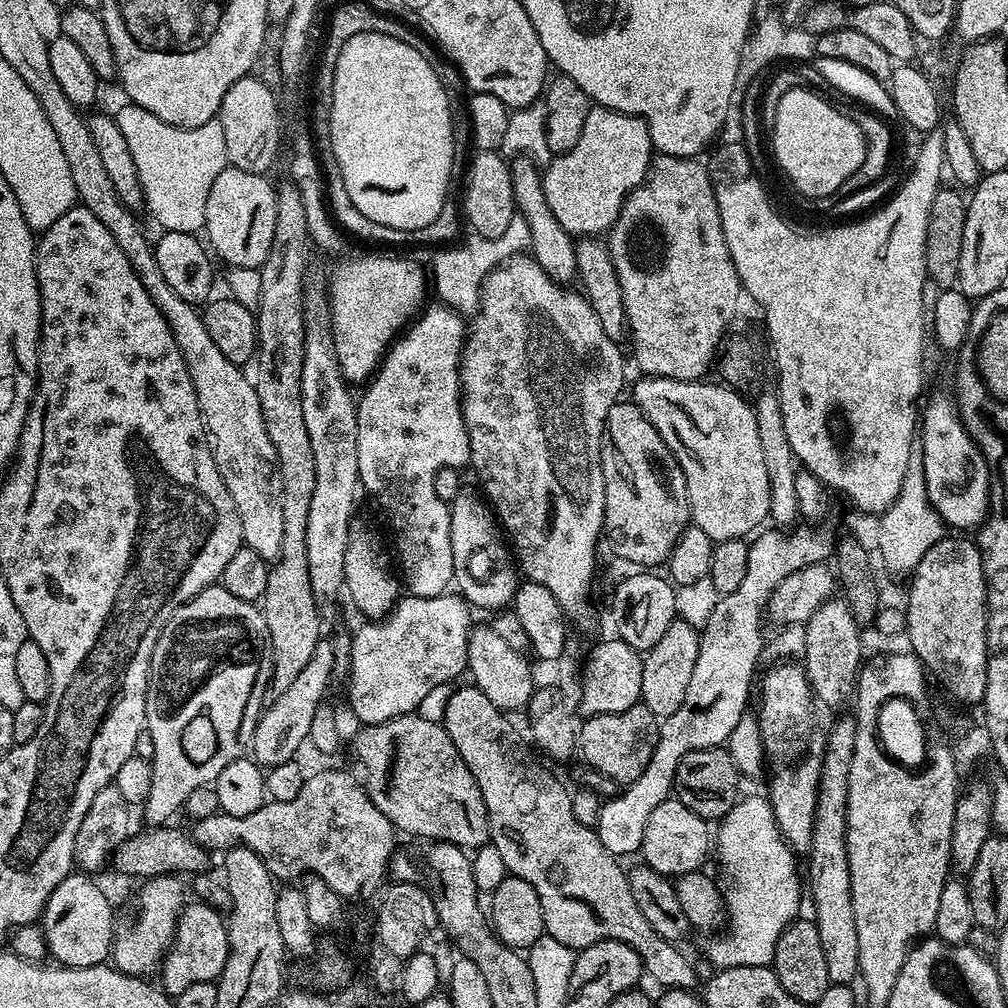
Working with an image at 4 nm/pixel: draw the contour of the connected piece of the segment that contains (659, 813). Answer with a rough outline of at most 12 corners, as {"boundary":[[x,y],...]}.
{"boundary":[[681,800],[650,814],[639,855],[677,878],[705,867],[710,824]]}

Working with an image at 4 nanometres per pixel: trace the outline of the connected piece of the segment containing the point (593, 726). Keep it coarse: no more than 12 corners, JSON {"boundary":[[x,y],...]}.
{"boundary":[[643,703],[587,717],[578,752],[605,781],[633,784],[660,737]]}

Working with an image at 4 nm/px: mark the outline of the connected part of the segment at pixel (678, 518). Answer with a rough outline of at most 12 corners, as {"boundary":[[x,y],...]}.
{"boundary":[[635,402],[604,420],[603,539],[632,566],[689,527],[682,466]]}

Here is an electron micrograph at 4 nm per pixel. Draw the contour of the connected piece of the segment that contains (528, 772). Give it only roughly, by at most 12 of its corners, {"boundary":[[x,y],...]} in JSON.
{"boundary":[[475,686],[442,721],[486,802],[490,843],[534,886],[544,931],[692,968],[642,918],[572,792]]}

